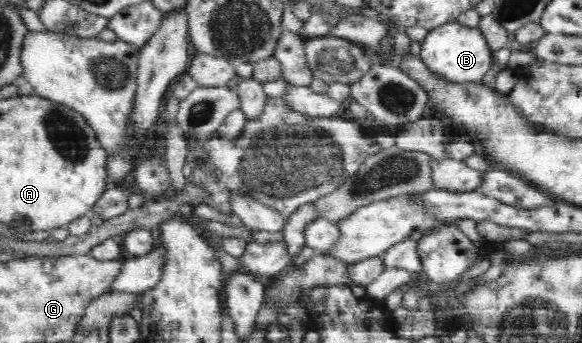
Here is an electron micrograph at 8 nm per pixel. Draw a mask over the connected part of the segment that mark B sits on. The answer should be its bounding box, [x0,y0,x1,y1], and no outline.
[421,22,495,82]

